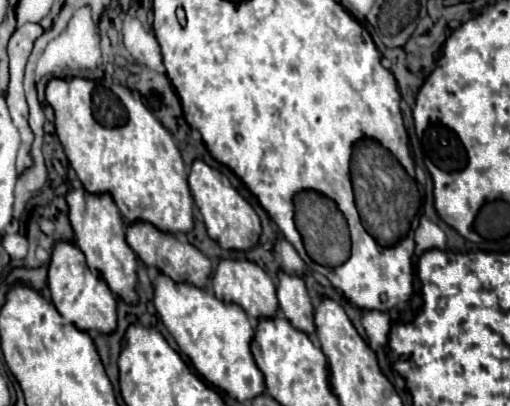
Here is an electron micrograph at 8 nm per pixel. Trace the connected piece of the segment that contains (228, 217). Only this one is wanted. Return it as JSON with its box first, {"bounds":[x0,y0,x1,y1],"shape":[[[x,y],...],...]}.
{"bounds":[188,160,262,250],"shape":[[[194,160],[188,176],[188,186],[212,240],[230,250],[248,250],[258,244],[262,232],[260,218],[222,172],[208,166],[204,160]]]}

